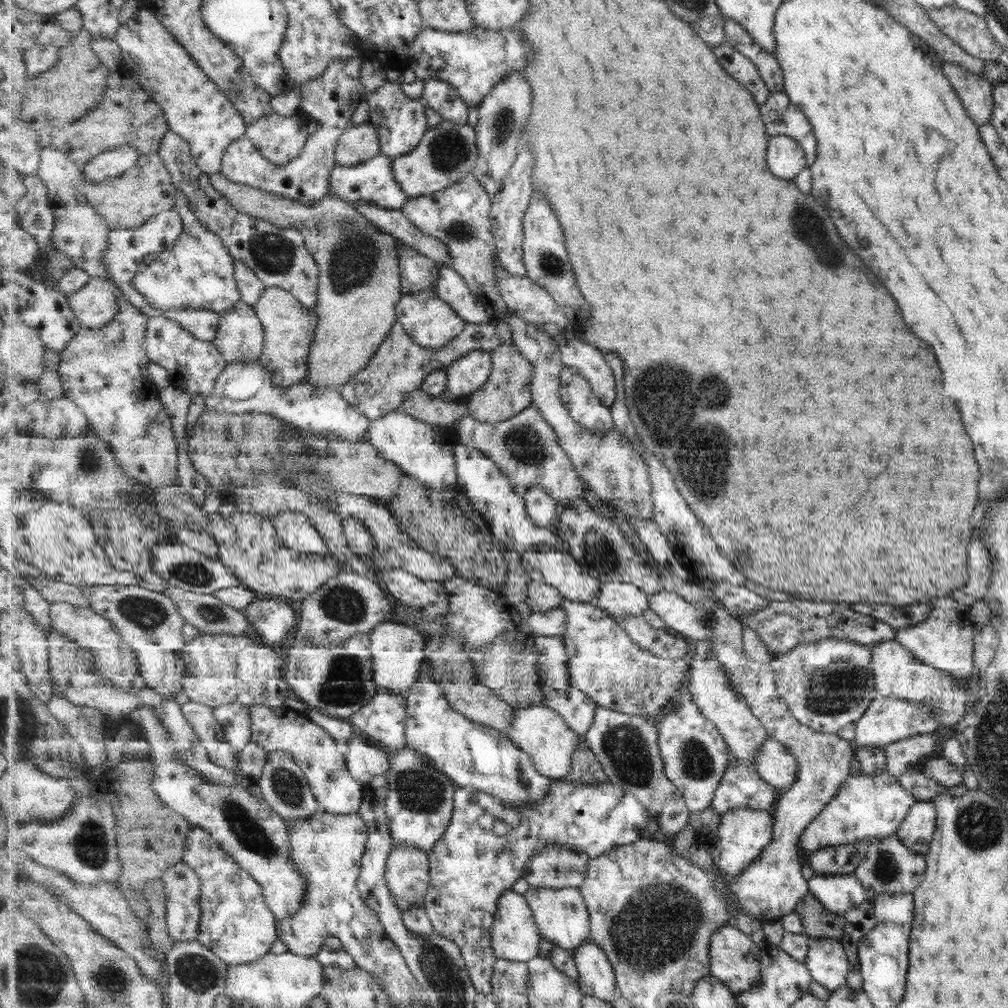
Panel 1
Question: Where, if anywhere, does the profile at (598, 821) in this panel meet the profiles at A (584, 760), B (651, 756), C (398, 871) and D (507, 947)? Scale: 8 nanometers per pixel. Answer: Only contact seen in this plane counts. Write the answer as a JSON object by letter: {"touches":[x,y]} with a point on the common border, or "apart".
{"A":{"touches":[585,783]},"B":{"touches":[640,801]},"C":{"touches":[431,879]},"D":{"touches":[494,923]}}

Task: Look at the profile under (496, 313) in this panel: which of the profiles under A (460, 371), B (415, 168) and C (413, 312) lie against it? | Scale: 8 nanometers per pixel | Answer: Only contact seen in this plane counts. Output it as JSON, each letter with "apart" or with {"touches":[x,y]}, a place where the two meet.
{"A":"apart","B":{"touches":[442,189]},"C":"apart"}

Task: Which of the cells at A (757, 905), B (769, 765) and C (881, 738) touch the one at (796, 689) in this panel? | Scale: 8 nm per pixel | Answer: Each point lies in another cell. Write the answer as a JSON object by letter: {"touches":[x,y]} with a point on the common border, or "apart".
{"A":{"touches":[794,715]},"B":"apart","C":{"touches":[859,718]}}

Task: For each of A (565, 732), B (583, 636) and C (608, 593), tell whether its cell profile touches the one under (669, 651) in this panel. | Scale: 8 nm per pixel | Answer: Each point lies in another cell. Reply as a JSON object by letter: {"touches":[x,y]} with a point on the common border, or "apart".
{"A":"apart","B":{"touches":[643,647]},"C":{"touches":[629,616]}}

